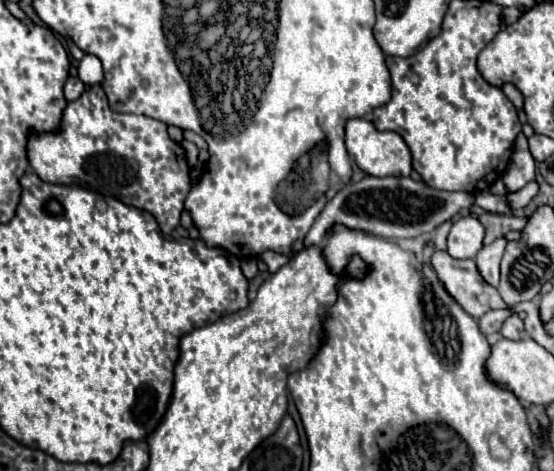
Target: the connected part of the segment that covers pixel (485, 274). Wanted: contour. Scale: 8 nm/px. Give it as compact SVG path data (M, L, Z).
M495 239L491 245L485 245L477 257L475 257L475 263L477 263L477 269L479 269L479 275L493 287L499 285L499 261L501 261L501 255L503 255L503 249L505 249L505 239Z

